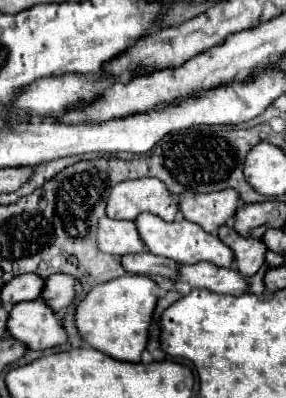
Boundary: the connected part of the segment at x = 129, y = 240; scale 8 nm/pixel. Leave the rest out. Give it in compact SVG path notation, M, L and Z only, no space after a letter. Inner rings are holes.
M102 216L98 220L98 250L112 256L136 254L142 248L142 240L138 240L138 230L134 222L110 220Z

